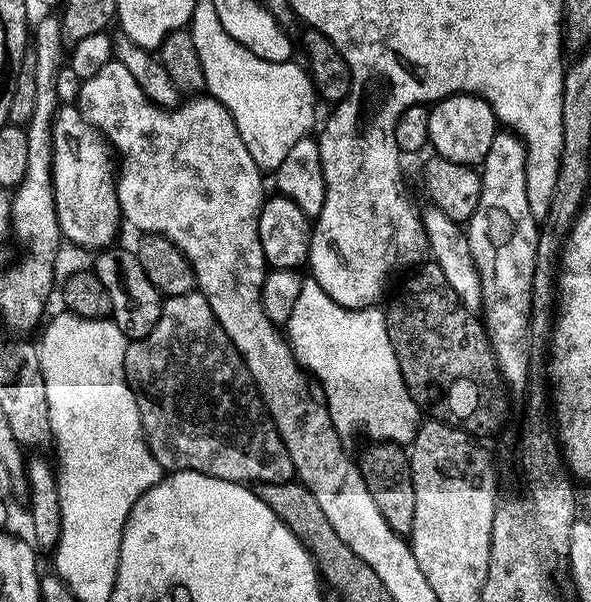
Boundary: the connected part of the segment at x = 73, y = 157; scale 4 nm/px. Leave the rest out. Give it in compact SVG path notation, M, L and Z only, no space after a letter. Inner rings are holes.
M76 103L61 104L53 120L53 197L61 235L68 243L70 240L81 248L104 250L116 241L113 239L116 238L117 231L123 228L123 217L117 197L115 160L105 137L85 121Z

